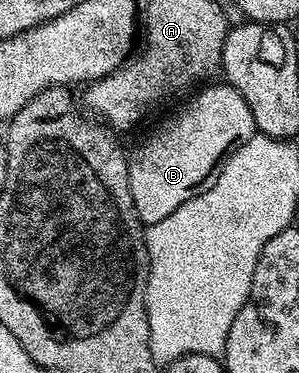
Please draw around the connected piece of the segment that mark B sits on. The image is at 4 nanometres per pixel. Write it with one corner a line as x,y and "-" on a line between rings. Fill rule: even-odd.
220,81
217,87
208,87
205,91
197,90
192,100
173,117
169,123
164,123
161,127
156,127
140,144
136,147
136,152
131,152
128,159
128,184
130,185
130,193
134,197
134,209
138,213
141,224
151,225
162,221
162,217
170,217
170,213
174,213
174,209
178,209
178,205
186,205
186,201
190,201
190,197
198,197
202,193
206,193
214,185
214,181
218,181
220,169
223,167
227,159
242,145
246,145
246,141
250,141
252,135
257,134
256,122
250,113
250,105
246,105
246,101
242,97
242,93
238,93
233,87
228,86
227,82

